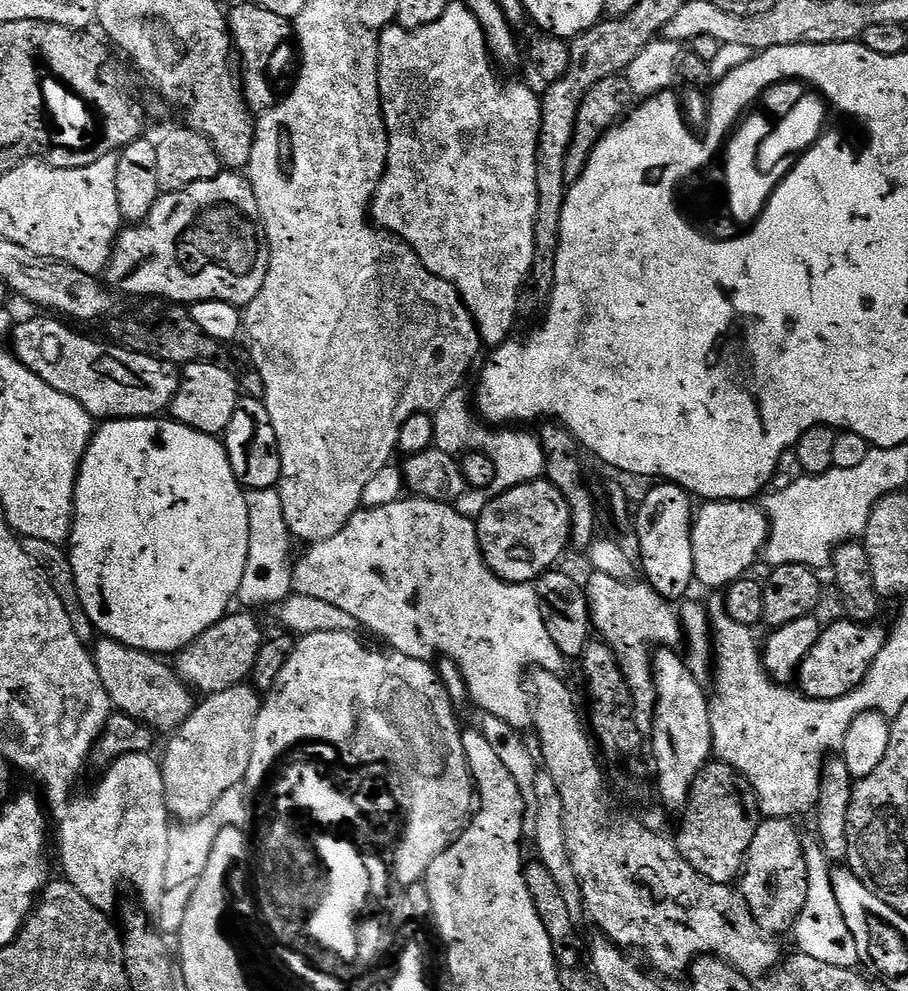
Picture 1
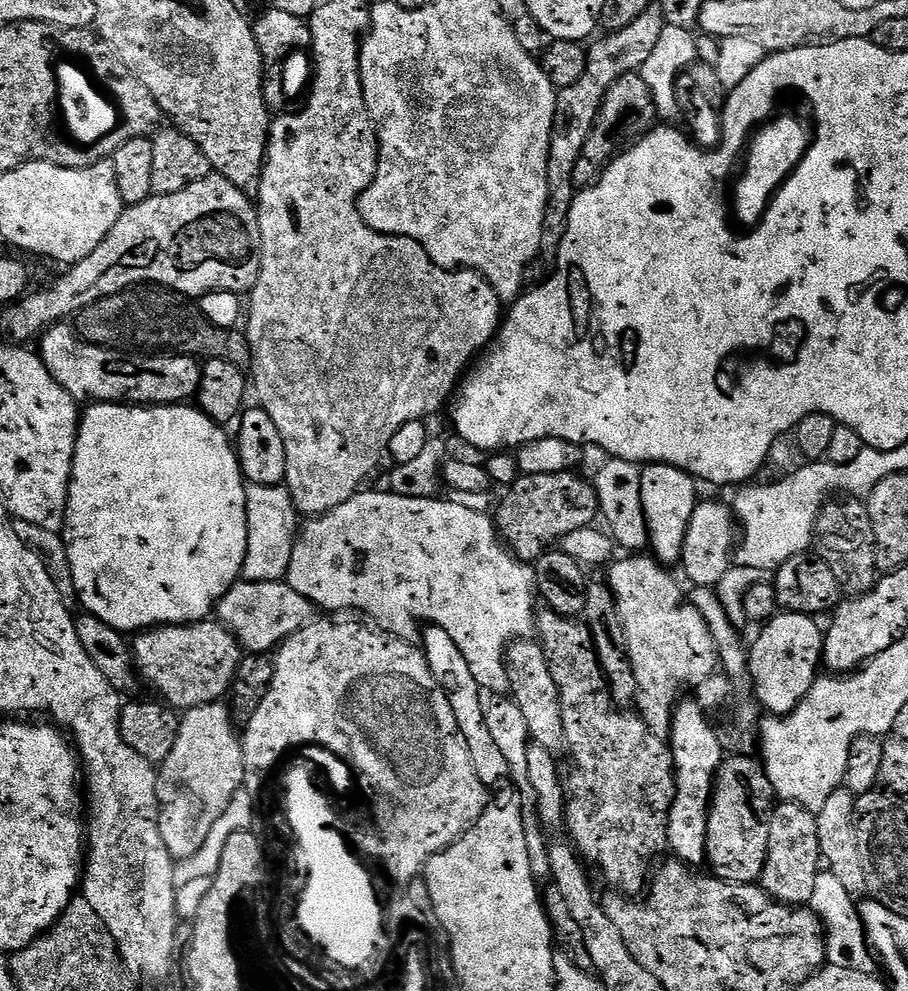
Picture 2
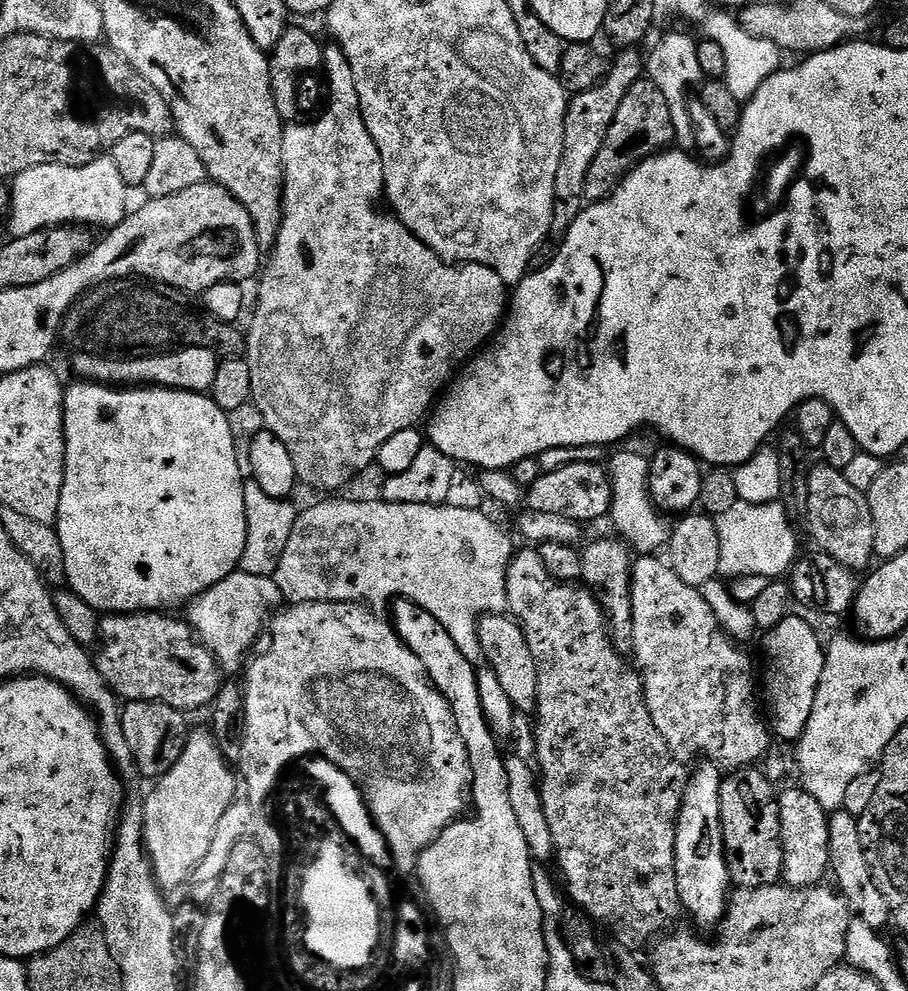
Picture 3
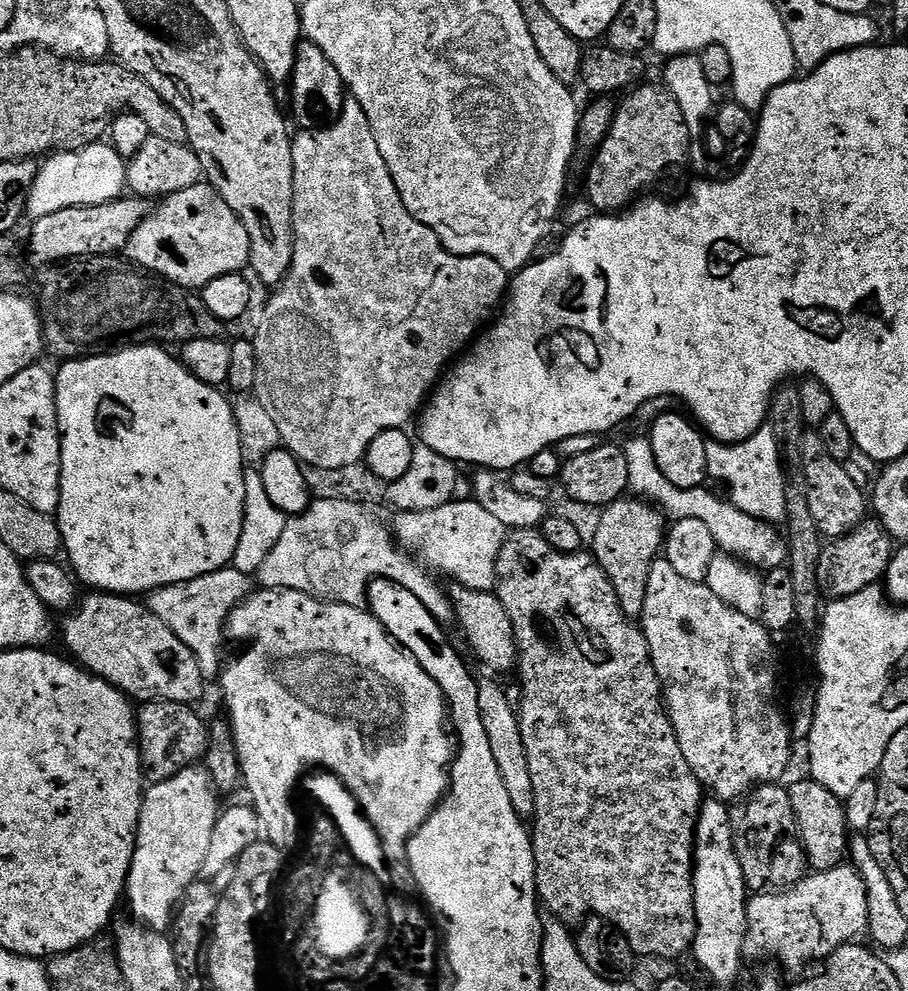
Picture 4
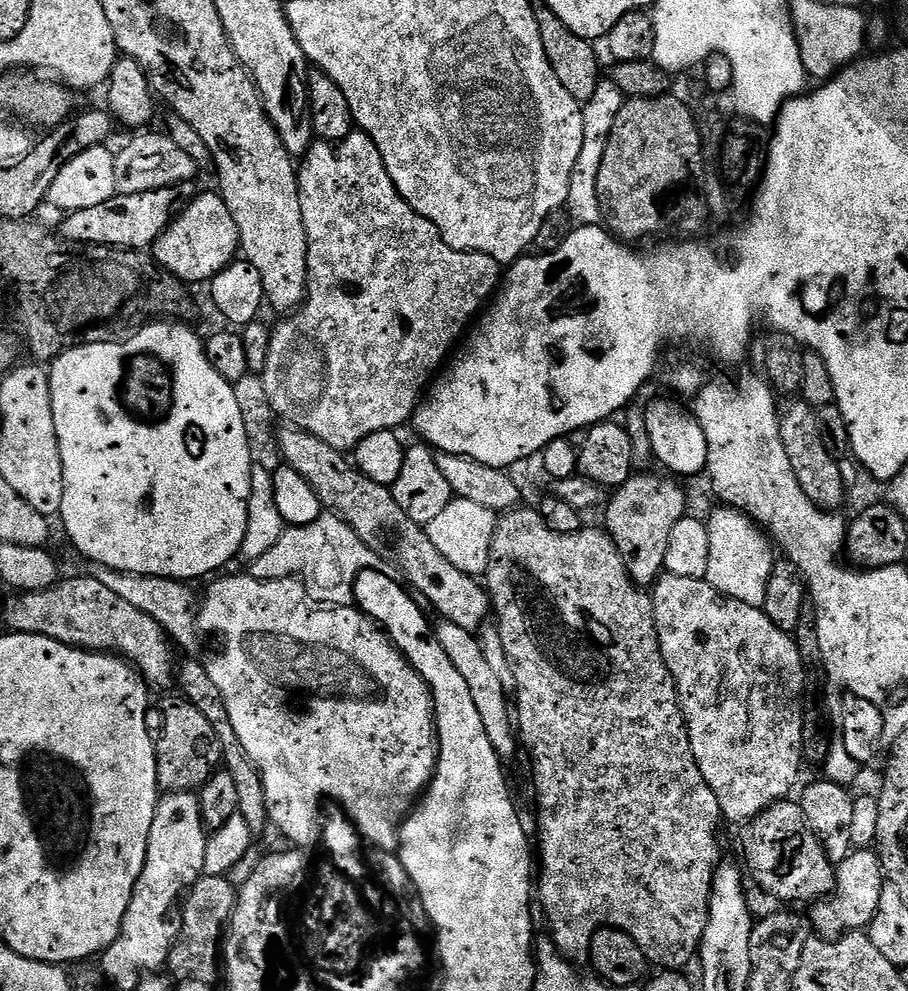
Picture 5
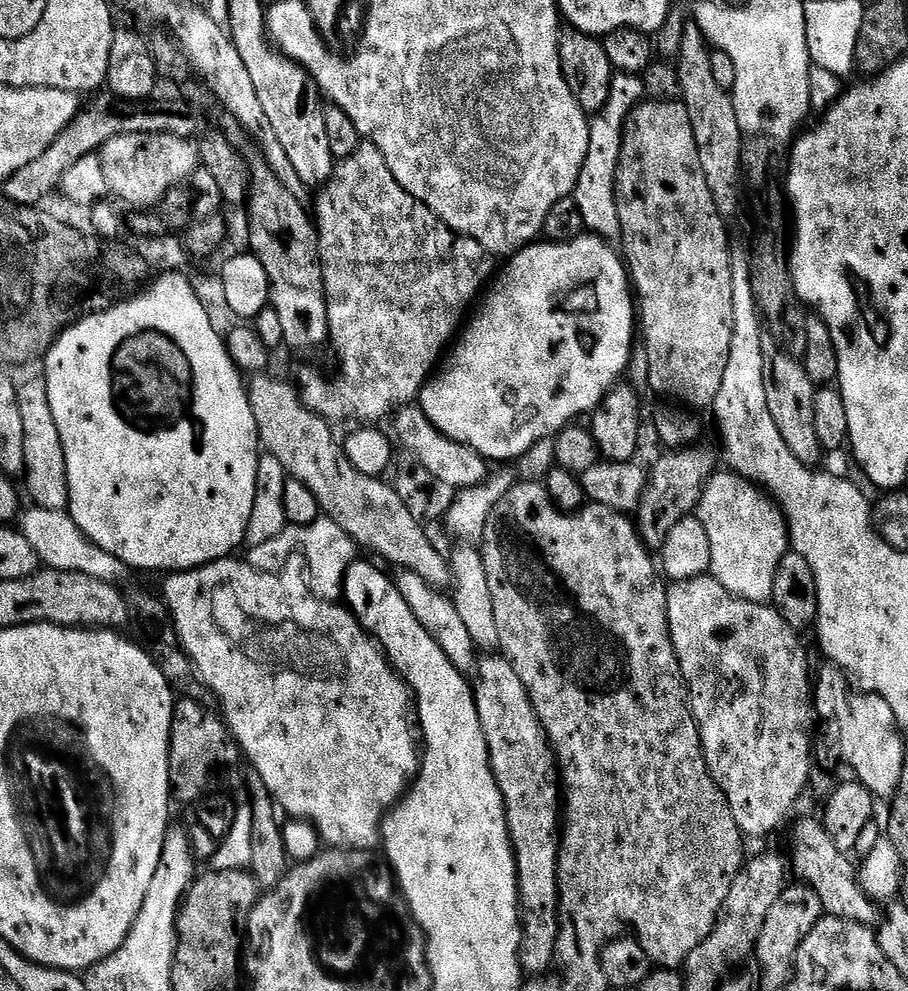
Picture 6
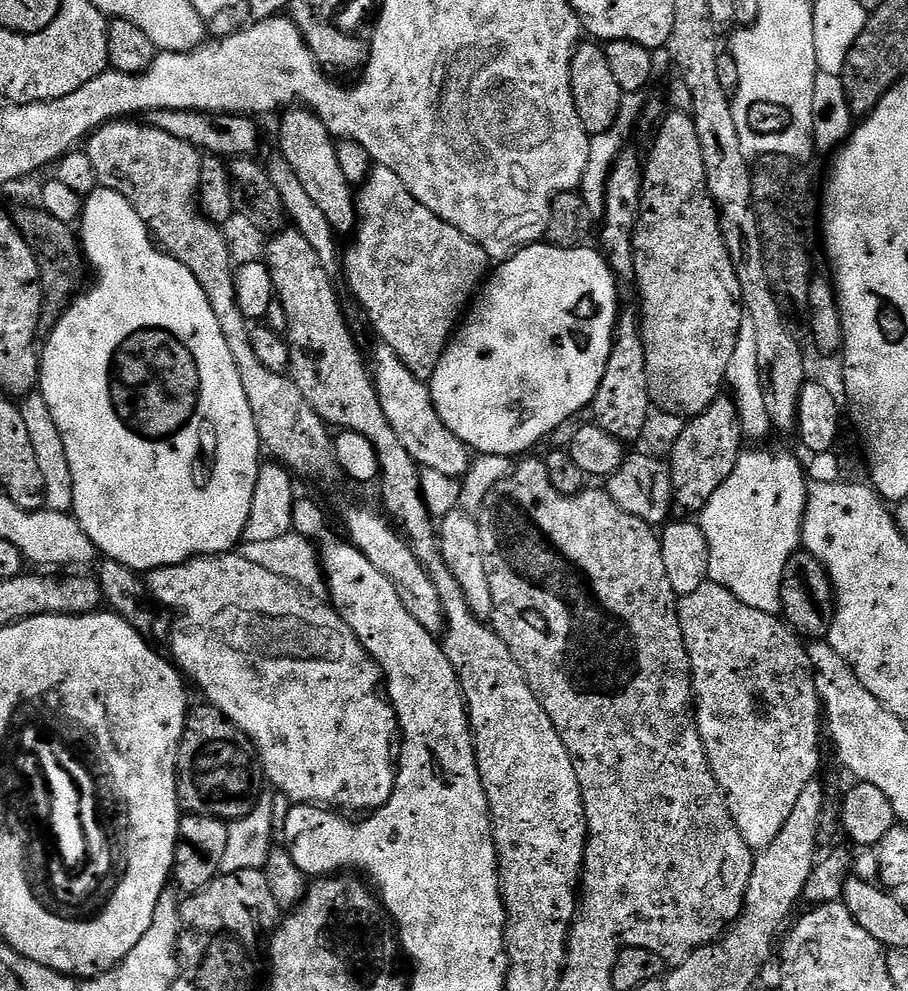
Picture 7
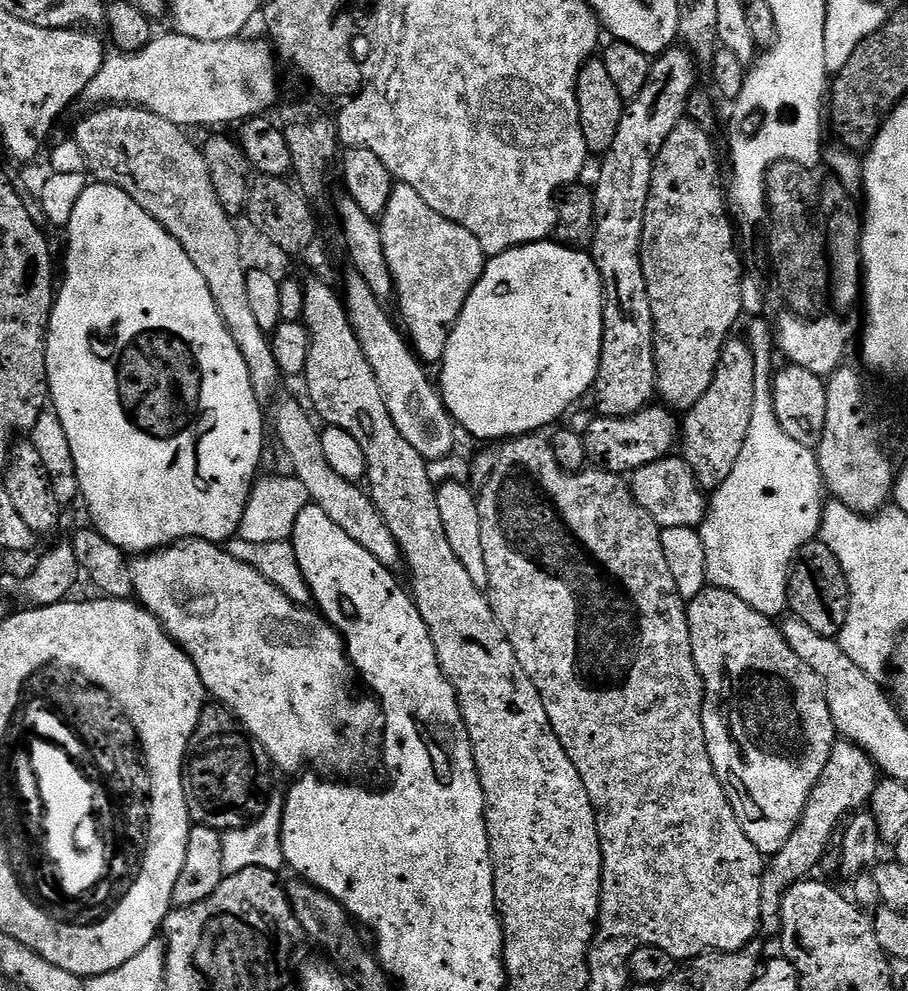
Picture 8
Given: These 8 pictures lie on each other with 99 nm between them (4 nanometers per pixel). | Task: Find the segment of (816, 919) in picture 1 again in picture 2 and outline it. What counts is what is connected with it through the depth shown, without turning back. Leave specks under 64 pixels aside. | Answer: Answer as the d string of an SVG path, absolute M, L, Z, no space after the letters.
M821 870L814 878L814 894L810 907L824 925L824 955L827 963L858 970L859 973L877 975L878 961L864 936L857 901L846 890L846 886L842 886L842 881L834 878L832 872Z

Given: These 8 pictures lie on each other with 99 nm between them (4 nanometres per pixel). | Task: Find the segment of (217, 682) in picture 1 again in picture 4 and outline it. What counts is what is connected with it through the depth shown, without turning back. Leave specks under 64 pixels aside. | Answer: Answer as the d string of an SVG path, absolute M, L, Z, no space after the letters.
M95 590L87 595L75 610L63 617L64 644L73 652L75 663L101 676L133 701L169 700L195 705L206 681L190 646L139 599Z

